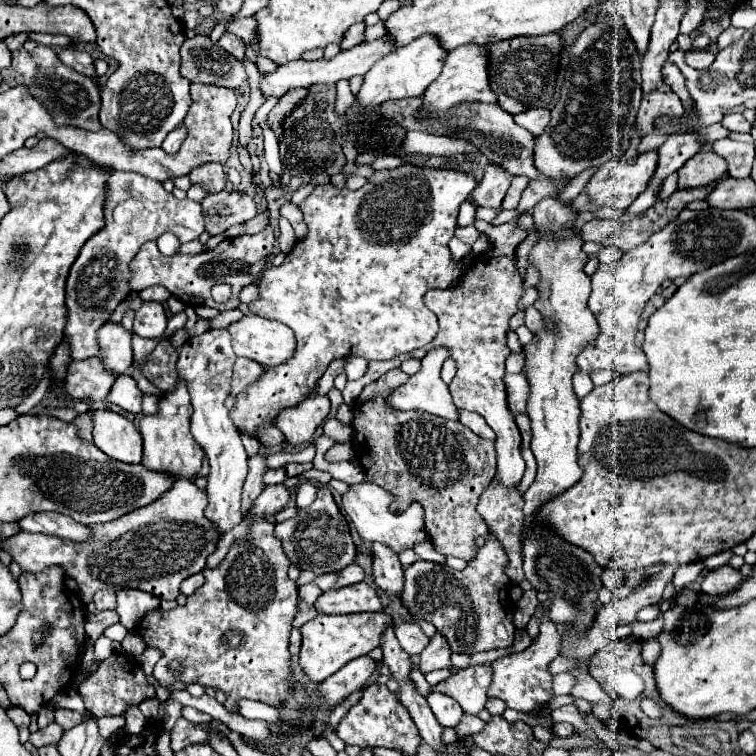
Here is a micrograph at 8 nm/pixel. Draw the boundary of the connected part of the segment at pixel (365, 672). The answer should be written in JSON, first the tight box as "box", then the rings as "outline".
{"box":[319,655,377,707],"outline":[[[363,655],[361,659],[349,661],[345,667],[341,667],[335,675],[331,675],[327,681],[319,685],[325,701],[329,707],[351,695],[353,691],[361,691],[367,683],[367,679],[375,673],[377,665],[371,657]]]}

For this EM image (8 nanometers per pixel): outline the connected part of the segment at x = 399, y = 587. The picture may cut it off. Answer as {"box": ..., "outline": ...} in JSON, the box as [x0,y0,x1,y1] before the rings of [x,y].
{"box":[373,543,403,599],"outline":[[[373,543],[373,577],[379,589],[399,599],[403,591],[403,567],[399,555],[389,551],[385,543]]]}

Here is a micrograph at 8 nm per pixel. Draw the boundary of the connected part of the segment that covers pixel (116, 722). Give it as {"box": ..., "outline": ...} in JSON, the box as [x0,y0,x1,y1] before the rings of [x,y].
{"box":[97,715,123,739],"outline":[[[123,715],[121,717],[101,717],[101,719],[97,719],[97,725],[99,725],[99,731],[101,731],[101,735],[105,737],[105,739],[109,739],[109,735],[113,733],[113,731],[117,731],[117,729],[121,729],[123,727]]]}

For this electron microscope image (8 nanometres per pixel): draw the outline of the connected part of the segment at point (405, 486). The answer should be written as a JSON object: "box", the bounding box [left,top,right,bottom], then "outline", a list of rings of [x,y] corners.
{"box":[351,369,497,561],"outline":[[[391,369],[385,375],[381,375],[377,381],[369,383],[361,395],[357,397],[353,405],[353,439],[351,445],[355,449],[355,455],[365,469],[365,481],[377,483],[379,487],[395,493],[393,509],[402,511],[402,499],[415,499],[425,509],[425,529],[429,531],[429,537],[435,545],[435,549],[441,555],[453,555],[461,557],[465,561],[473,559],[475,539],[485,537],[489,533],[485,521],[475,511],[479,497],[483,495],[485,487],[489,487],[497,463],[495,463],[495,443],[489,439],[481,439],[471,429],[463,427],[459,421],[441,419],[437,415],[425,413],[425,411],[395,411],[385,405],[385,397],[401,385],[401,381],[407,381],[409,375],[401,369]]]}

